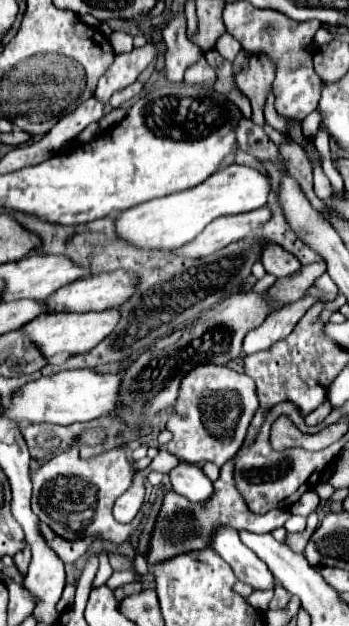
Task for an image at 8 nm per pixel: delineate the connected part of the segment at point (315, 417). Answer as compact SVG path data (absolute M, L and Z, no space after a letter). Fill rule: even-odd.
M323 401L317 409L313 409L311 413L305 415L305 423L307 423L309 427L315 427L315 425L319 425L329 413L331 413L331 403L329 403L329 401Z

